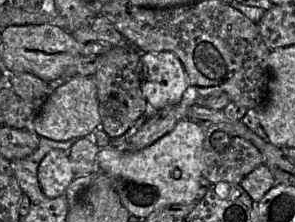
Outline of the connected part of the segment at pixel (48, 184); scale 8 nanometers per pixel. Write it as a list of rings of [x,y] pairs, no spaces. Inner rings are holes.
[[[60,149],[49,151],[38,166],[37,177],[45,196],[57,198],[64,195],[75,178],[67,152]]]

